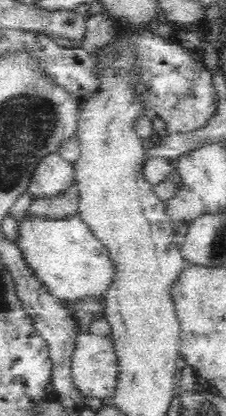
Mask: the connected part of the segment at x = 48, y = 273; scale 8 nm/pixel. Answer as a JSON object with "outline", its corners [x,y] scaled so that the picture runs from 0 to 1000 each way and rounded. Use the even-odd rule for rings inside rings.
{"outline":[[[115,517],[80,534],[71,584],[137,659],[235,716],[270,724],[314,728],[385,712],[460,716],[460,702],[509,661],[473,596],[420,572],[412,555],[350,517],[288,526]]]}

